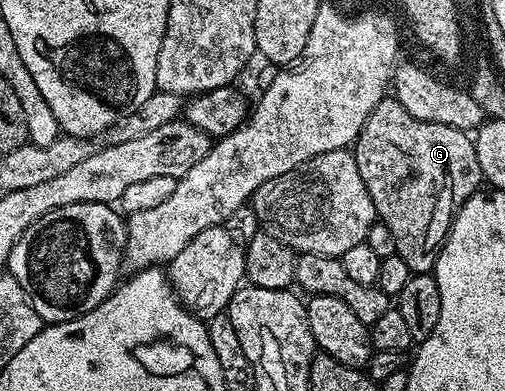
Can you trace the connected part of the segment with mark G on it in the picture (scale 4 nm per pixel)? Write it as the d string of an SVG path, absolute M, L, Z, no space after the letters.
M386 95L380 100L380 102L378 102L378 104L376 104L374 111L366 119L362 131L356 137L354 142L354 156L358 163L358 175L362 175L362 183L366 183L366 191L370 191L370 199L374 203L377 218L379 218L381 222L388 223L392 221L392 205L394 205L394 199L388 193L388 169L392 169L392 173L400 173L400 177L404 177L404 194L398 199L398 205L401 205L401 207L404 208L405 223L408 225L433 225L436 229L393 228L392 233L394 243L396 244L396 254L398 254L402 259L406 259L406 267L410 267L413 273L432 273L436 268L436 257L440 253L440 249L444 245L444 242L448 240L448 230L452 227L452 221L456 217L457 211L464 206L464 203L468 198L472 197L476 192L479 192L484 181L481 175L481 167L478 164L475 140L473 140L473 138L463 129L446 127L442 123L426 123L422 119L414 119L414 115L407 113L407 111L396 102L395 96Z

